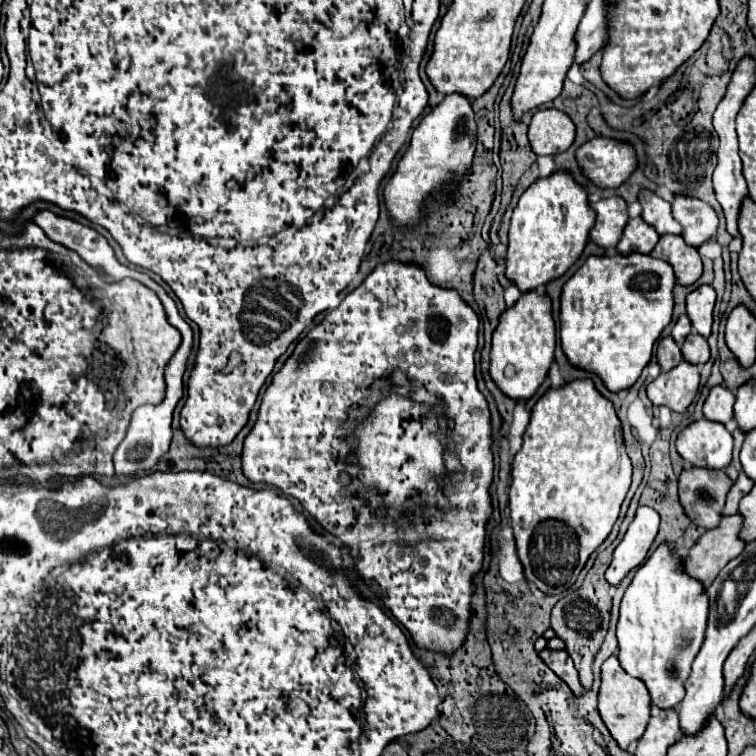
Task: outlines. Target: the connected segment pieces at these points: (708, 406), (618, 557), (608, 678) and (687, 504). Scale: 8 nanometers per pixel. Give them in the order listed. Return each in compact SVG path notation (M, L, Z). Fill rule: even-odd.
M714 386L704 402L704 416L720 424L730 422L734 418L734 396L726 388Z
M640 504L622 542L616 546L612 554L612 562L606 570L606 580L610 584L614 586L620 584L620 580L632 568L640 566L646 560L646 554L658 534L658 524L660 524L660 514L654 508Z
M610 656L602 664L602 686L600 686L600 696L598 696L598 712L610 730L612 738L620 744L620 748L628 748L632 740L638 740L648 724L650 718L650 698L648 698L648 688L638 680L626 674L626 670L620 666L616 656Z
M686 468L680 474L680 502L690 520L706 530L716 528L732 484L724 470Z

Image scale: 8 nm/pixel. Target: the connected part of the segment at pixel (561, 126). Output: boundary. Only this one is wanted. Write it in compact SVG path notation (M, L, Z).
M556 108L538 110L528 126L528 138L534 154L556 156L574 142L574 122Z

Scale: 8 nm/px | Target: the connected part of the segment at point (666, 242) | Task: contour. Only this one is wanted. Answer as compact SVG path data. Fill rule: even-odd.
M676 234L660 236L658 246L650 252L650 256L672 264L678 284L692 284L702 274L702 260L698 248L688 246L682 236Z

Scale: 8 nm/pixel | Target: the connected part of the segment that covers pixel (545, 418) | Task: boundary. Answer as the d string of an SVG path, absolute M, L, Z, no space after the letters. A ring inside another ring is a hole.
M590 378L572 380L560 388L550 388L532 408L530 424L522 436L522 448L514 454L510 484L510 524L516 538L518 558L526 578L544 594L560 594L570 588L588 556L610 534L620 504L630 488L632 464L624 446L622 424L614 404L604 398Z

